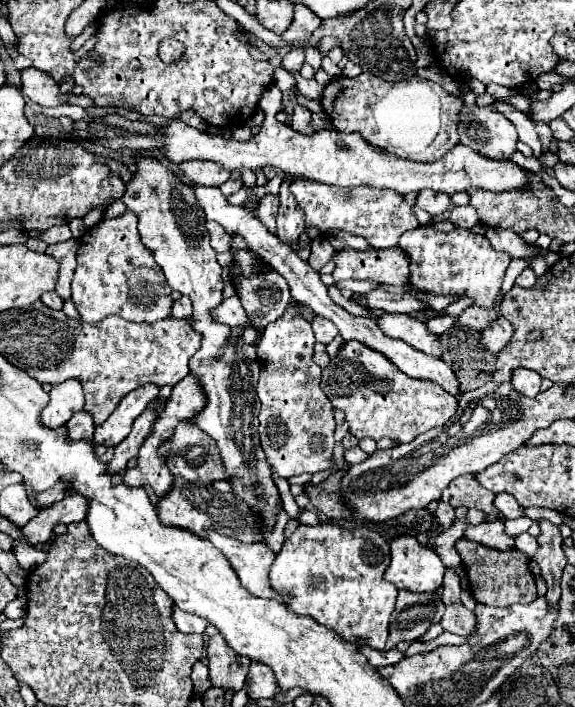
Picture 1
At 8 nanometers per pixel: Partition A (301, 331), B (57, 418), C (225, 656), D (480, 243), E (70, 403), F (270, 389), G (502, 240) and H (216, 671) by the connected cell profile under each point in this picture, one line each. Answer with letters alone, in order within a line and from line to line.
A F
B E
C H
D
G

